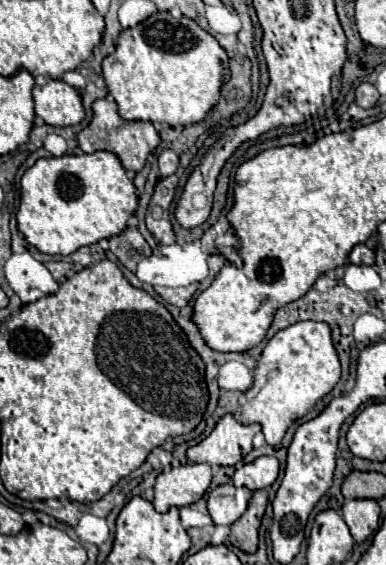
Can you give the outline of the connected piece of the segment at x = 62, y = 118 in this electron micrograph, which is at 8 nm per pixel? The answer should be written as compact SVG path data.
M48 80L42 86L34 86L34 110L36 116L40 116L46 124L50 126L72 126L82 122L84 118L84 108L78 90L68 86L64 80Z

